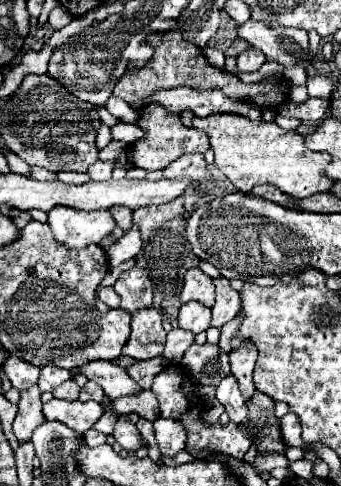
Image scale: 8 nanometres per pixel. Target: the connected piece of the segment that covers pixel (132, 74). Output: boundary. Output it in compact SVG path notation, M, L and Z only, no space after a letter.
M176 30L172 32L150 32L148 34L148 44L152 46L154 54L152 58L142 66L142 68L126 68L126 72L118 78L116 86L114 86L114 96L122 98L128 104L134 104L138 100L144 100L160 90L170 90L170 88L178 88L178 86L188 86L194 90L224 90L226 96L236 98L236 100L246 100L252 102L260 108L276 108L282 106L288 100L288 92L290 86L288 82L278 84L276 88L272 88L270 84L258 82L258 84L244 84L236 74L230 74L226 70L220 70L216 66L212 66L202 50L186 40L182 40L182 36L178 36Z

